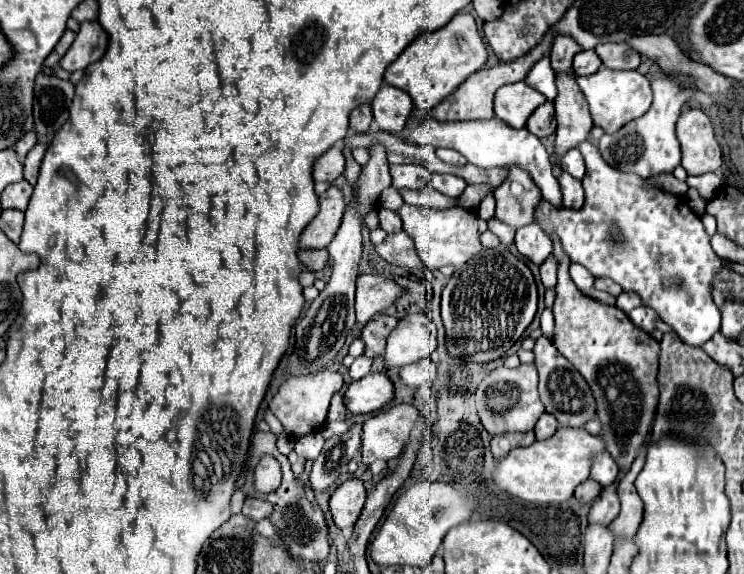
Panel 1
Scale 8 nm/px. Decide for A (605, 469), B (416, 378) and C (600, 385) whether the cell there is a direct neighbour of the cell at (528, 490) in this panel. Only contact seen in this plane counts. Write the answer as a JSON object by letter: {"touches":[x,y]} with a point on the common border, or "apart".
{"A":{"touches":[591,463]},"B":"apart","C":{"touches":[604,441]}}

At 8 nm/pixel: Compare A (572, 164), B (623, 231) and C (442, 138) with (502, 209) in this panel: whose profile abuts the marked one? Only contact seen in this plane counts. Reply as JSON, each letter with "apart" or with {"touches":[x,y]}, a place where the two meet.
{"A":"apart","B":{"touches":[535,207]},"C":{"touches":[529,176]}}

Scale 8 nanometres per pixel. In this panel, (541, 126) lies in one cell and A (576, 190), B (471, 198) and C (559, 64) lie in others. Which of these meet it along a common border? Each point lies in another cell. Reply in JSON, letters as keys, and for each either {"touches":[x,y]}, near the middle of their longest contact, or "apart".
{"A":"apart","B":"apart","C":"apart"}

